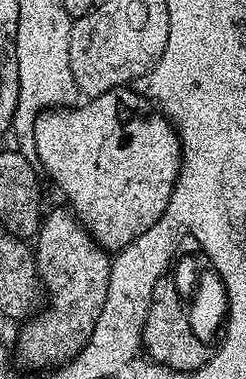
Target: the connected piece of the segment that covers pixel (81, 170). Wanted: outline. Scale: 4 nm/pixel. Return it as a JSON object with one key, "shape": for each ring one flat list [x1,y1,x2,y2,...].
{"shape":[[122,87,109,90,106,94,88,98,85,104,89,105,78,104,76,107,51,109,37,116,37,121,33,125,37,161,43,173,43,168,45,168,46,175,65,192,65,197,69,200,67,202,68,208,72,210,77,220,85,226,94,240,106,251,120,251,126,249,135,239,139,239,139,235,143,235,143,231,147,231,151,227,155,227,155,223,159,223,159,219,171,199,171,191,175,187,177,176,181,173,181,141,177,138,177,130,165,118,165,114,152,101,147,100,143,94,137,92,136,88]]}

